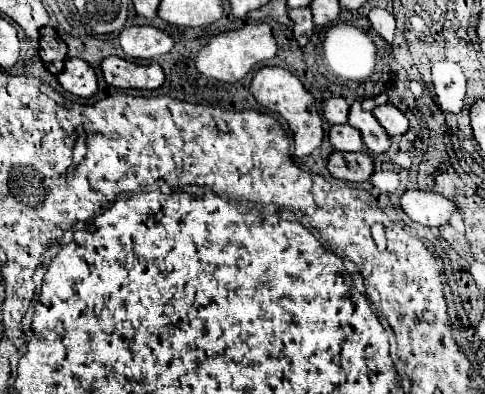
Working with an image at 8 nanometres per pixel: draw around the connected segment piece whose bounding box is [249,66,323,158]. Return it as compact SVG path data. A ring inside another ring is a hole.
M263 66L261 70L255 72L255 76L249 84L249 92L253 94L253 98L259 104L281 114L287 120L289 130L295 134L293 140L295 140L295 156L297 158L307 156L321 146L323 128L321 128L321 118L319 118L317 108L315 108L315 98L303 88L303 84L299 82L297 76L293 76L291 72L277 68L277 66Z

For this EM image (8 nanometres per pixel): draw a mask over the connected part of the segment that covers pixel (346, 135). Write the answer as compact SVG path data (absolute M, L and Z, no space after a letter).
M349 124L331 126L329 140L331 140L333 148L341 150L341 152L361 152L363 150L363 140L359 136L359 130Z

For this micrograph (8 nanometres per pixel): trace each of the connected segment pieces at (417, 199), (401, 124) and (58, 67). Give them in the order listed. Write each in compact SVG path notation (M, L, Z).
M405 190L399 202L401 202L403 212L411 220L423 226L431 226L431 228L439 228L447 224L449 216L459 212L451 200L443 198L441 194L425 192L425 190Z
M393 104L377 106L373 110L373 116L387 130L387 134L405 134L407 132L407 118L405 118L405 114L401 110L397 110Z
M51 26L41 28L39 56L51 74L59 74L63 70L67 58L67 44L57 36L57 32Z

